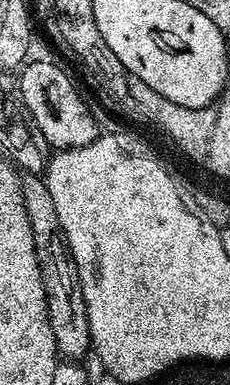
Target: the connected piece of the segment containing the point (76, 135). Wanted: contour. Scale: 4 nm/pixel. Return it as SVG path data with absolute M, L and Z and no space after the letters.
M34 59L25 62L19 72L19 102L24 110L28 112L42 137L46 137L49 148L69 151L82 149L82 145L90 145L101 134L102 128L96 124L87 101L80 96L80 91L72 84L71 77L58 64L51 63L48 59Z

